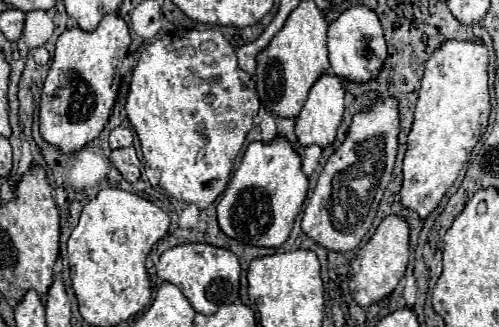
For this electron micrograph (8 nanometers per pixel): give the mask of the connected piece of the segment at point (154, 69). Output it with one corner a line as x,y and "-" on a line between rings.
218,29
170,31
150,43
132,71
126,97
126,113
140,139
140,149
148,167
160,171
160,187
178,201
194,203
206,209
226,189
236,155
240,153
248,131
254,127
260,101
256,85
248,73
238,67
236,51

